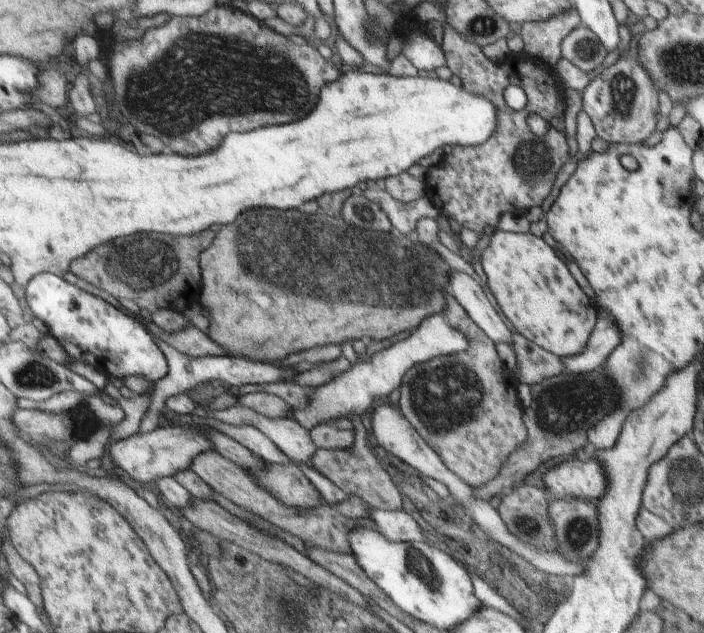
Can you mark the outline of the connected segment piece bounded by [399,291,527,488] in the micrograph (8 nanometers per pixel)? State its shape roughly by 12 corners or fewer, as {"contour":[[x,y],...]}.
{"contour":[[443,292],[469,340],[411,367],[399,407],[472,488],[526,440],[518,378]]}

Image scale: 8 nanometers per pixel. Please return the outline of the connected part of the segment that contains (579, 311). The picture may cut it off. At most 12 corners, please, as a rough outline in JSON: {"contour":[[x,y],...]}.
{"contour":[[497,229],[481,252],[508,324],[580,354],[596,306],[542,238]]}

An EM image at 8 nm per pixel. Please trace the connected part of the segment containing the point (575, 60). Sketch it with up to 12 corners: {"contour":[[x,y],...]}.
{"contour":[[580,24],[561,42],[561,56],[589,73],[606,49]]}

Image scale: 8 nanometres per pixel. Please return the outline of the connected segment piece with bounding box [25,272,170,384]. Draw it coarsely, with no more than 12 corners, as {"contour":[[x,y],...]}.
{"contour":[[53,272],[25,290],[75,360],[156,384],[168,358],[138,319]]}

